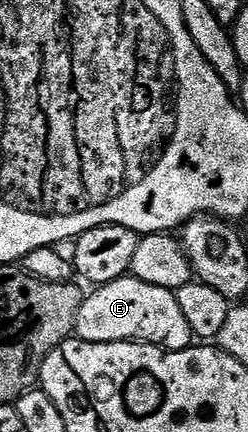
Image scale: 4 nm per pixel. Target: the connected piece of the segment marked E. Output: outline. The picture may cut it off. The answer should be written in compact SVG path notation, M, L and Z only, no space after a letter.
M132 274L94 287L92 291L86 295L83 306L79 306L76 339L100 344L131 340L166 348L169 352L178 352L194 343L191 326L187 326L187 318L183 318L183 310L179 310L176 291L151 286L151 282L143 282Z

